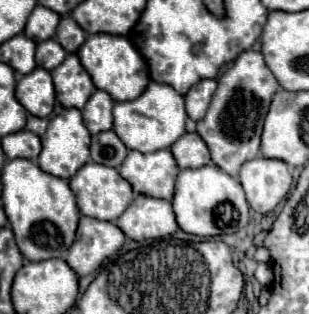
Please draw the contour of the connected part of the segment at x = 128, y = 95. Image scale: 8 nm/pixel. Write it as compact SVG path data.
M106 33L90 35L76 55L82 61L82 67L90 73L96 89L106 89L106 93L110 93L114 101L132 101L150 83L150 73L148 73L148 65L144 57L126 37L116 37Z

